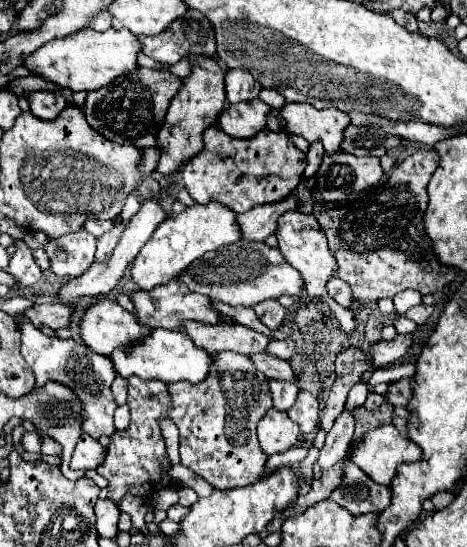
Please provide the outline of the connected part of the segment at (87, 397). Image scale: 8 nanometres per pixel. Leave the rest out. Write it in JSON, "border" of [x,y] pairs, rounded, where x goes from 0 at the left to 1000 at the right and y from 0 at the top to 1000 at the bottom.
{"border":[[[39,583],[39,598],[47,605],[47,631],[43,645],[51,660],[64,667],[77,689],[77,711],[94,707],[103,697],[133,700],[137,707],[150,707],[158,722],[171,733],[171,781],[180,792],[188,792],[197,803],[214,799],[236,799],[248,781],[244,781],[244,751],[253,737],[244,733],[240,722],[240,697],[253,686],[236,653],[210,649],[193,642],[180,627],[167,627],[158,620],[124,620],[124,616],[103,616],[86,601],[69,598],[56,583]]]}

